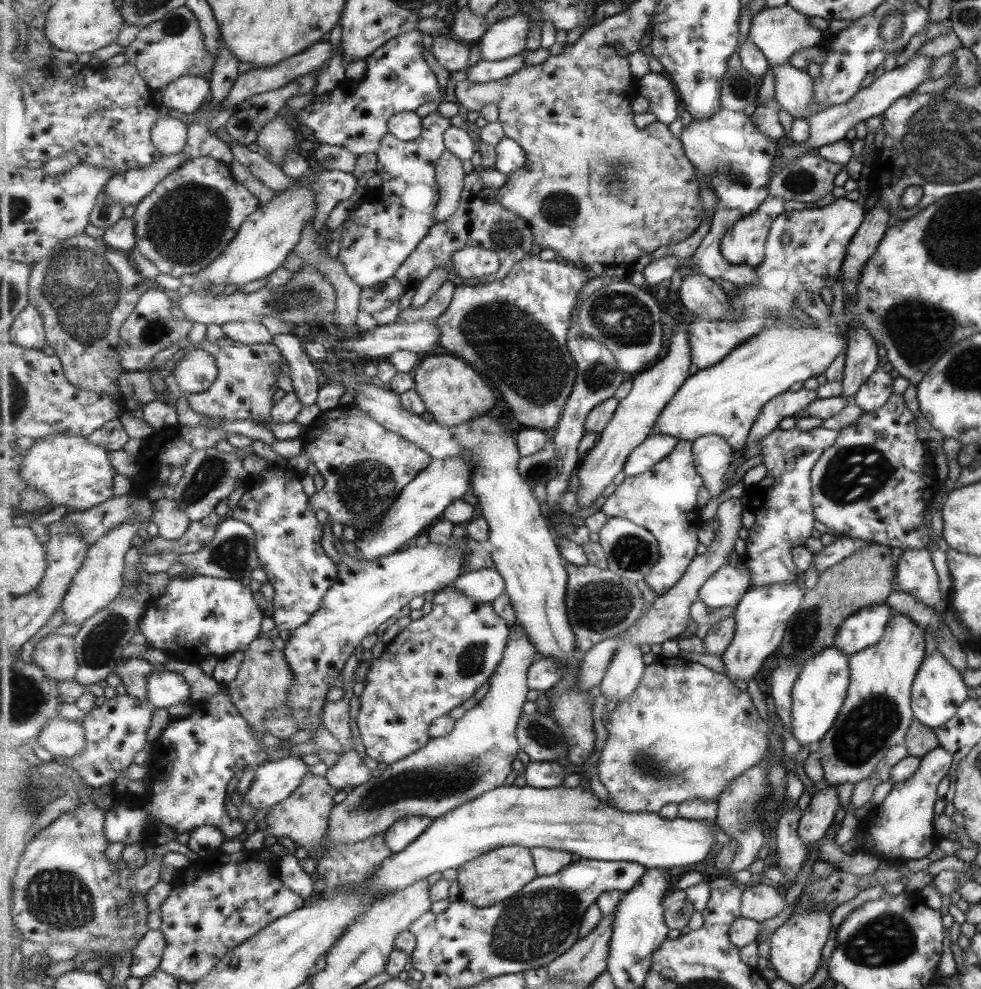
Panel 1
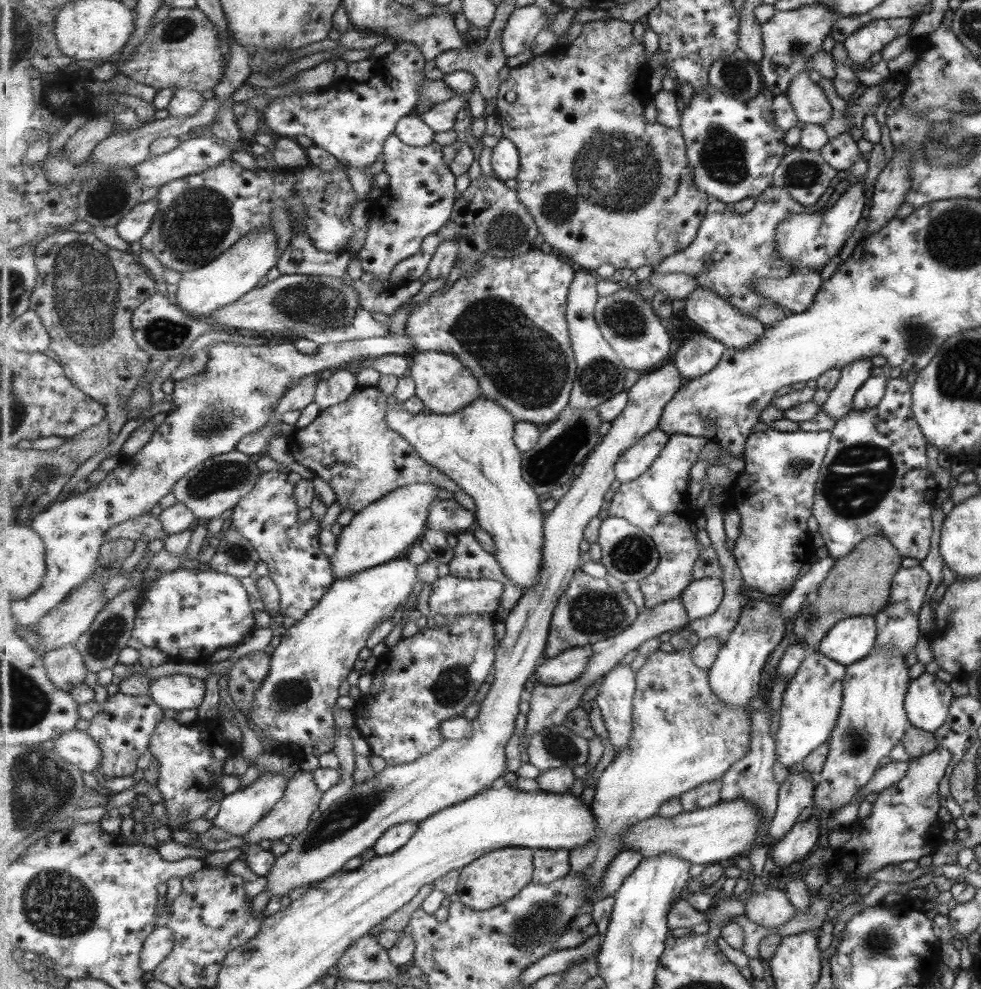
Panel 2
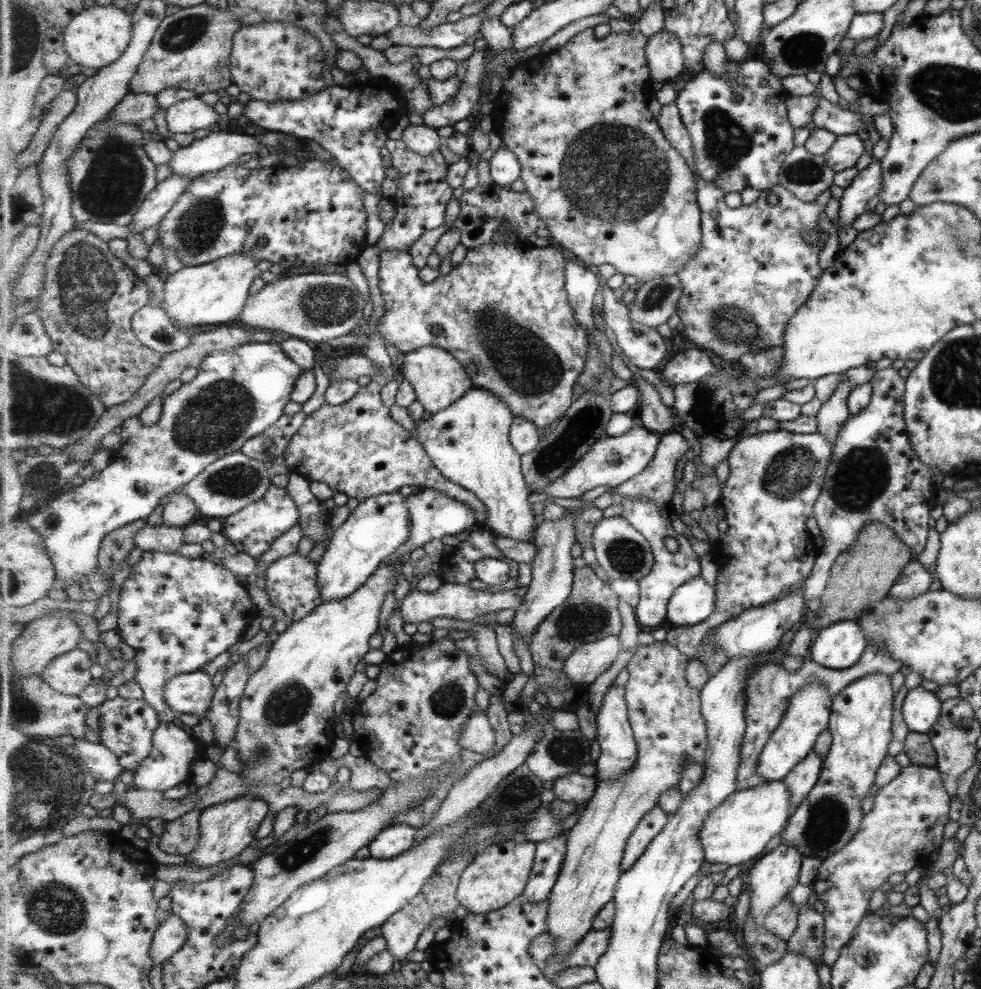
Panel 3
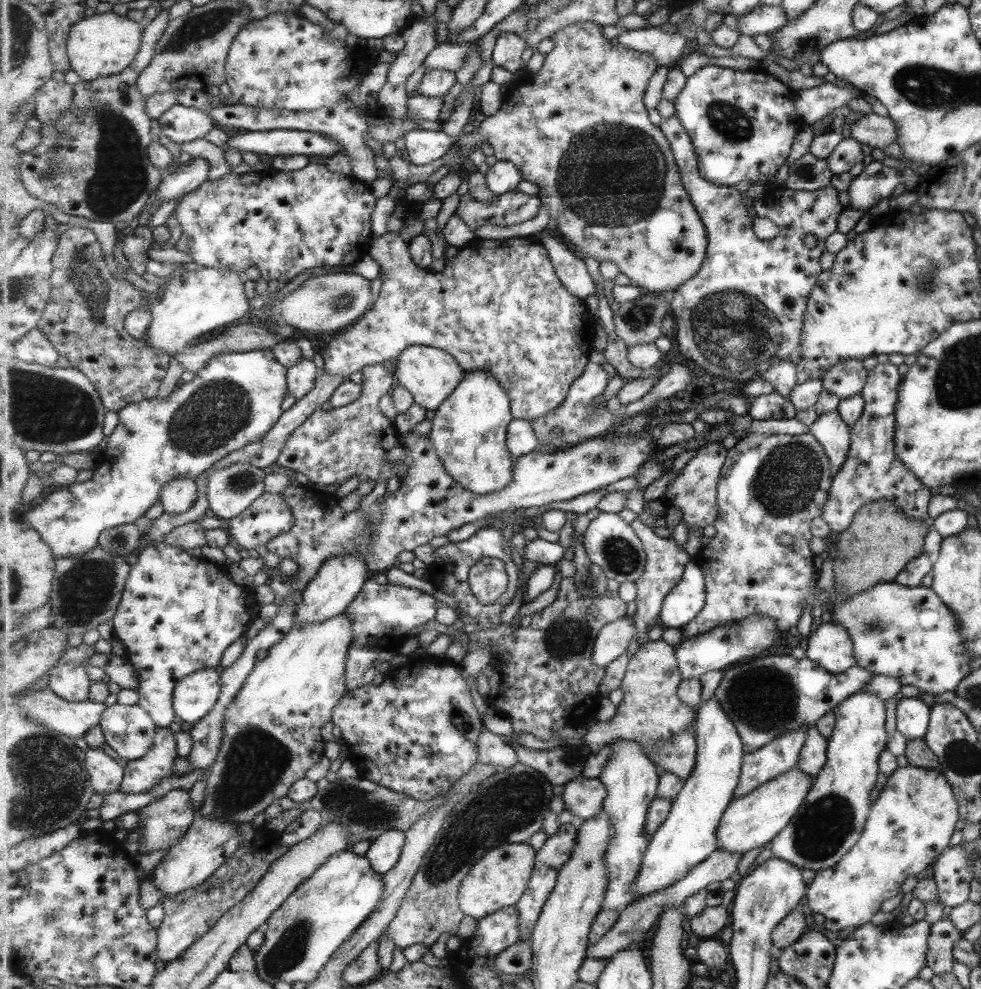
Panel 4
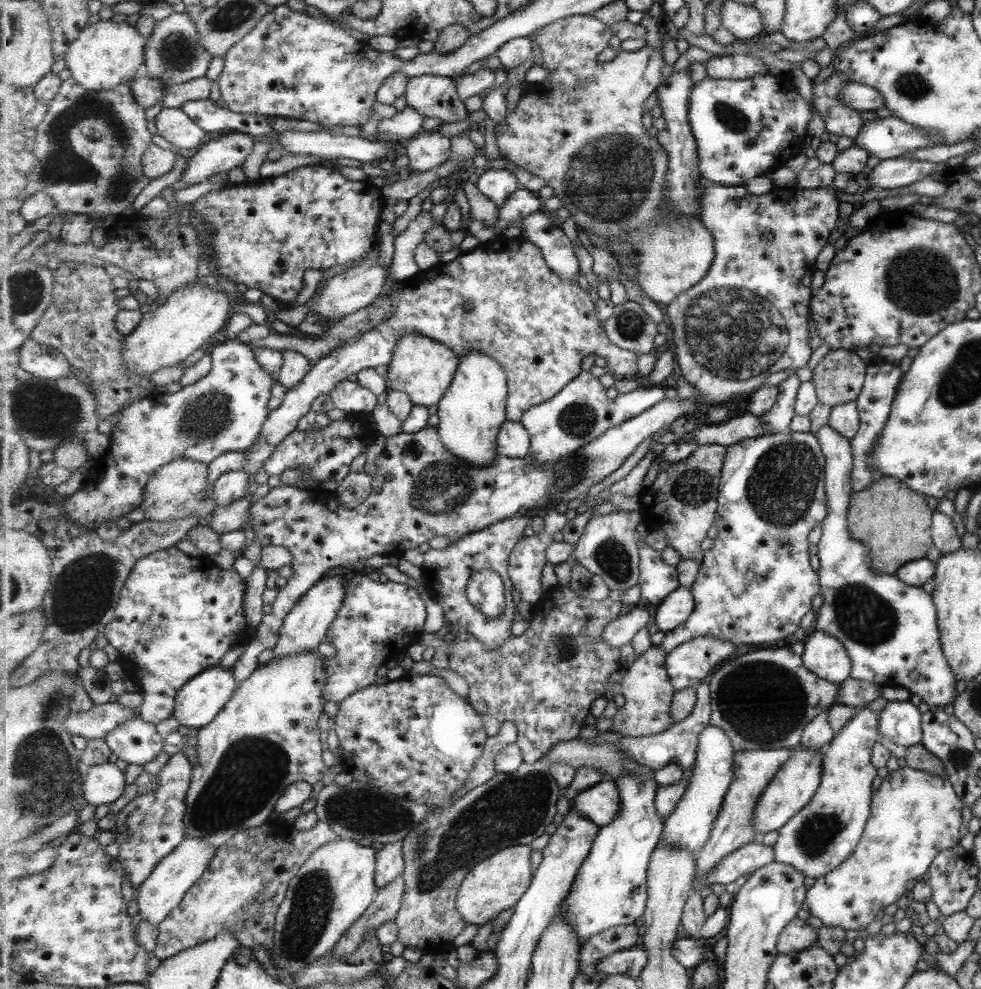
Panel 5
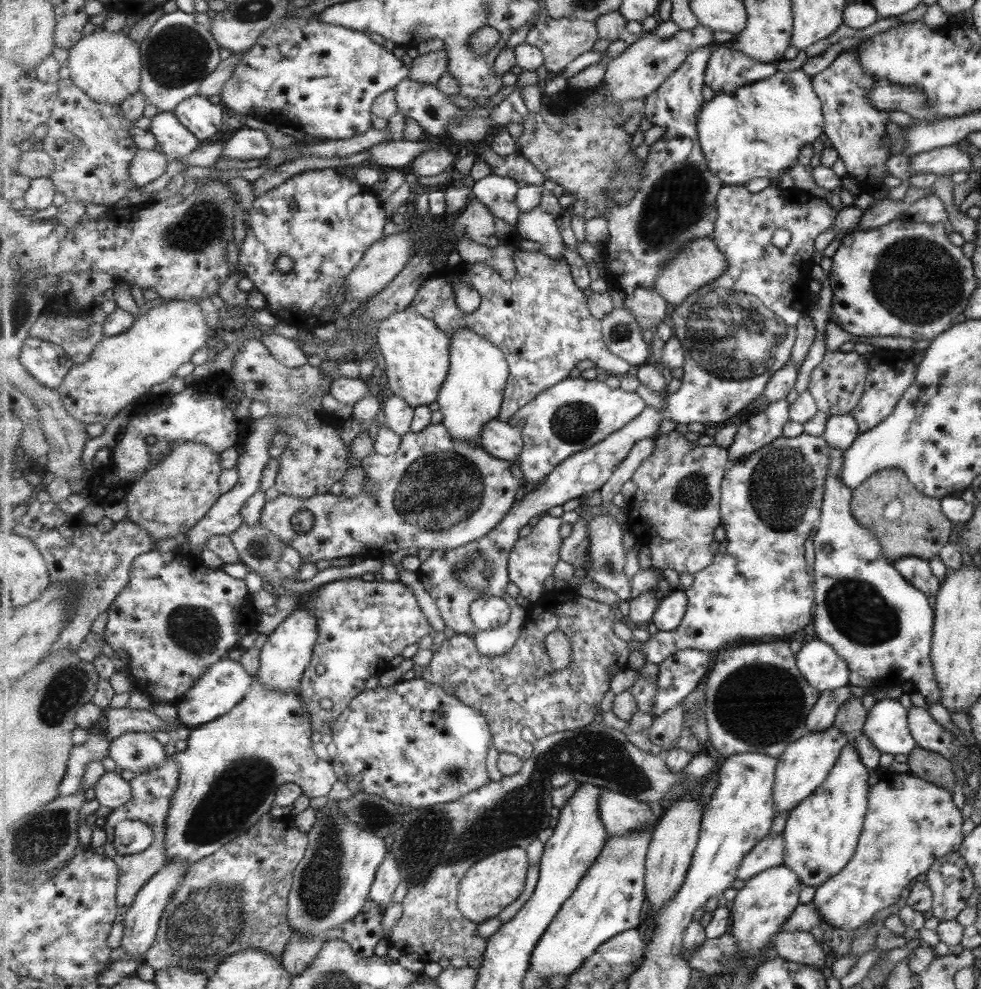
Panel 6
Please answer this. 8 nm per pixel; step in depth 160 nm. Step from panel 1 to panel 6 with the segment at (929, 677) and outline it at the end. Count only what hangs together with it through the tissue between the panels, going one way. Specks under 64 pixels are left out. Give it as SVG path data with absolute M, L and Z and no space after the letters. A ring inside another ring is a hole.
M897 699L876 700L866 712L860 732L871 741L880 754L908 756L916 747L908 722L905 722L905 708Z

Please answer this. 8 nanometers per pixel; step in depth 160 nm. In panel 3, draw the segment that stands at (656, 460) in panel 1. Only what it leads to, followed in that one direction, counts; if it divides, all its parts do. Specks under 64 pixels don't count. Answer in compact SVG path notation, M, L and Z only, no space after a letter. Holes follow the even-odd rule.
M638 425L623 436L607 437L605 440L600 440L588 450L587 454L583 455L581 460L571 466L565 476L561 476L557 482L553 482L544 493L556 498L580 498L585 492L599 488L599 486L618 488L621 484L627 483L635 476L645 472L645 468L651 464L657 454L661 439L660 433ZM611 454L620 456L615 465L609 463Z

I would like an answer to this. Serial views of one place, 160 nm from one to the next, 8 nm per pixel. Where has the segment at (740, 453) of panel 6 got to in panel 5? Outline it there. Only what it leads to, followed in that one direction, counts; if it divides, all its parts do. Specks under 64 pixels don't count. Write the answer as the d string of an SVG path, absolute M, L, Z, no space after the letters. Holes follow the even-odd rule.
M792 374L789 380L778 386L780 393L775 406L770 412L758 416L766 424L768 434L787 433L791 430L793 419L797 415L796 402L801 383L797 375Z

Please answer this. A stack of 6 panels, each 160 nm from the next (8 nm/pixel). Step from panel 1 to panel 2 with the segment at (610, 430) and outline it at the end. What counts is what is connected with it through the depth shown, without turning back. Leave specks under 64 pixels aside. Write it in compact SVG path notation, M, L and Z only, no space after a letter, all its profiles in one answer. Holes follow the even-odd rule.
M671 361L661 368L650 373L641 373L639 379L628 390L630 401L627 408L619 418L612 421L612 431L606 434L600 445L590 454L588 461L581 466L581 472L572 482L572 486L558 502L557 507L546 516L545 520L545 562L540 572L540 582L524 591L514 609L505 619L506 632L500 645L496 649L496 664L494 667L494 681L488 691L479 715L472 720L473 734L466 736L463 740L444 739L444 743L437 747L437 750L421 756L414 762L388 766L377 776L356 784L349 794L342 800L338 800L327 810L321 813L320 817L312 820L310 826L301 834L294 837L288 845L288 851L275 858L270 871L266 874L271 897L295 895L307 888L311 882L319 882L328 879L330 876L342 870L343 866L364 852L376 846L376 842L391 827L405 822L421 822L428 819L432 814L459 804L464 800L487 790L493 786L495 780L501 778L507 762L505 746L511 740L515 732L515 720L519 714L519 702L525 690L527 680L533 676L538 666L544 662L544 650L548 646L548 638L552 630L553 616L561 597L569 590L576 575L576 570L583 566L581 544L584 538L585 529L589 527L591 520L599 516L599 512L605 506L605 494L609 492L611 484L617 480L616 462L620 456L636 445L645 435L660 428L660 420L664 413L666 404L669 404L674 396L682 388L683 376L680 369Z

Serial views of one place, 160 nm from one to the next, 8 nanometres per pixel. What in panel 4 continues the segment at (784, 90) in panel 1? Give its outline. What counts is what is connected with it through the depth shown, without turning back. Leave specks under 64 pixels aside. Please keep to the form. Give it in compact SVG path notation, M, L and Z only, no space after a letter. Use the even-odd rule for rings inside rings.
M875 113L866 115L851 121L848 128L851 139L857 143L866 144L871 149L883 149L895 143L895 126L888 116L879 116Z

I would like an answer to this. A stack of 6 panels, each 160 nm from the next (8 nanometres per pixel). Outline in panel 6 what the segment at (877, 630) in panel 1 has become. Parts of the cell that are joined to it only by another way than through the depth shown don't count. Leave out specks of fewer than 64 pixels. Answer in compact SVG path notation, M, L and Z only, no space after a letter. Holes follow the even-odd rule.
M815 638L796 654L797 666L805 680L819 692L848 685L848 665L829 644Z

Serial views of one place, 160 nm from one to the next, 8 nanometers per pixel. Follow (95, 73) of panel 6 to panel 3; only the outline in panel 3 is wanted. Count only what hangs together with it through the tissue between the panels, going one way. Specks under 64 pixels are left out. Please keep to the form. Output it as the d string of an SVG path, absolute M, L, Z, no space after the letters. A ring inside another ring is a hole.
M113 3L108 6L93 6L81 12L67 27L65 48L69 57L81 68L101 69L112 66L124 55L133 41L133 15Z

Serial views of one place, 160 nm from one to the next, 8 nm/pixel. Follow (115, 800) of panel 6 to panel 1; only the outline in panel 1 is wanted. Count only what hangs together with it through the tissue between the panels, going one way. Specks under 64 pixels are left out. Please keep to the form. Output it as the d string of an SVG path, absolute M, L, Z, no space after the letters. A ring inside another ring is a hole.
M56 718L44 728L37 745L53 757L74 759L88 747L85 727L71 719Z

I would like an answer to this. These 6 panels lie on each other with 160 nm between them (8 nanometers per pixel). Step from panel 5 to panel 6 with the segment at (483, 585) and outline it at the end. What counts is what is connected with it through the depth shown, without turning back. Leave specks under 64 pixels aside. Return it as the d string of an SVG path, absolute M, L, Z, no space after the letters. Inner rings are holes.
M485 594L476 600L470 609L470 619L477 629L487 631L509 623L512 606L504 599L493 594Z

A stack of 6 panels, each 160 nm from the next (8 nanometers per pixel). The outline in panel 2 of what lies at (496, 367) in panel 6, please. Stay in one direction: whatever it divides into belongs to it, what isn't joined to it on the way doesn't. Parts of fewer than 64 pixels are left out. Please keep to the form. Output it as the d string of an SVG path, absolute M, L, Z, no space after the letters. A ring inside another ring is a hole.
M485 397L477 399L455 414L422 414L405 410L400 404L390 404L387 420L391 429L401 433L420 452L429 464L440 469L458 485L467 495L471 495L477 504L477 525L490 532L497 553L497 562L501 563L510 582L519 585L524 591L540 582L542 564L545 562L545 520L547 514L539 502L539 494L528 481L524 480L521 449L516 445L516 417L497 401Z

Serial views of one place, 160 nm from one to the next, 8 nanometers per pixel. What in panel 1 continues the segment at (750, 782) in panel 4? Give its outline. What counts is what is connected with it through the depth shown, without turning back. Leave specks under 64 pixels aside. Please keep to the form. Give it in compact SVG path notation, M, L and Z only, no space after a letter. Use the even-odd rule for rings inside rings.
M827 647L807 659L793 689L792 736L800 746L814 748L833 726L847 698L850 669L847 655L840 649Z

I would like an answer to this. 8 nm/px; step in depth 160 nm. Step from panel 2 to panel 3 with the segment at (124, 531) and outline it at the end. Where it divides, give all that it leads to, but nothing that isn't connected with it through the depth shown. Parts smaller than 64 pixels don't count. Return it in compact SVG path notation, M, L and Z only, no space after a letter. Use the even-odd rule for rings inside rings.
M147 526L135 534L135 542L143 552L179 553L186 544L185 534L185 527Z

